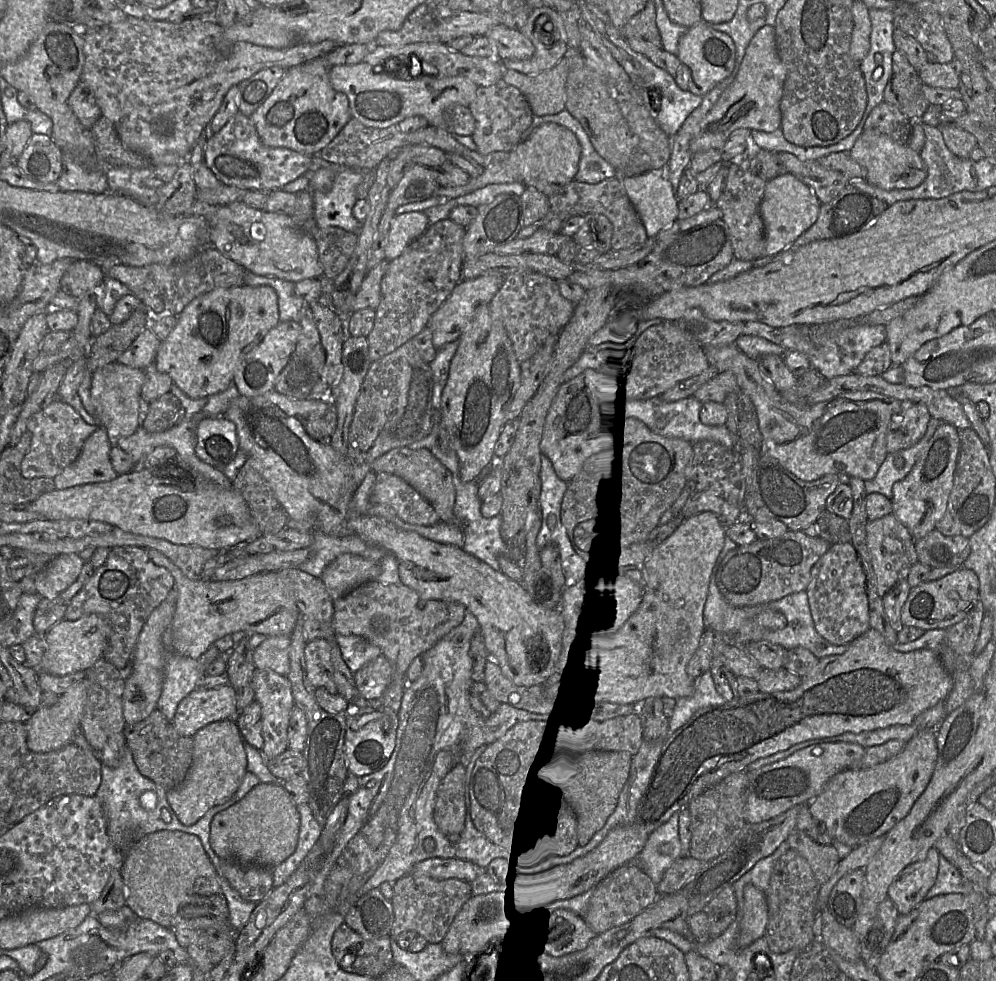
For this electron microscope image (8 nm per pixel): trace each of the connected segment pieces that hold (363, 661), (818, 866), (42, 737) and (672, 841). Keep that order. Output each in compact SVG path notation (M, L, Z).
M336 635L342 658L351 672L357 672L382 654L381 649L357 635Z
M796 828L791 831L786 842L790 849L808 861L820 886L827 882L841 860L832 844L820 844Z
M86 678L69 687L56 702L50 706L40 707L25 722L27 746L30 752L47 753L71 744L80 729L80 720L87 699L89 682Z
M675 813L648 838L642 852L635 858L637 866L657 884L666 870L682 858L679 818Z

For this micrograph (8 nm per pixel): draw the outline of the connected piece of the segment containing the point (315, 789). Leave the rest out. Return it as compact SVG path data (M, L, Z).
M301 615L289 635L291 640L289 653L290 671L286 678L291 685L295 705L305 713L307 718L306 744L303 750L304 766L301 776L305 779L308 787L308 805L317 822L324 827L335 807L344 796L343 788L348 775L345 757L347 713L326 712L316 701L315 688L309 683L306 675L303 620L304 616Z

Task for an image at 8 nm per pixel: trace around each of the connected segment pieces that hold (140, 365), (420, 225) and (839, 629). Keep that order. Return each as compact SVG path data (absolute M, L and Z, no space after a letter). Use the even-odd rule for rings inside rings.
M148 327L117 359L117 363L144 370L150 365L155 364L156 355L161 343L162 341Z
M421 212L396 215L391 221L385 258L391 261L400 256L429 227L428 217Z
M852 543L832 544L810 571L805 591L817 633L832 645L848 645L866 632L869 626L865 574Z

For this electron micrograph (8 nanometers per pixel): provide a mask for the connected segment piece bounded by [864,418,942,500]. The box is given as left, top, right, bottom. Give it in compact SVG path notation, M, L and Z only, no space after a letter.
M930 418L924 435L917 443L907 449L887 454L874 478L864 482L866 494L880 493L891 500L893 484L904 479L911 471L918 454L941 423L939 419Z

